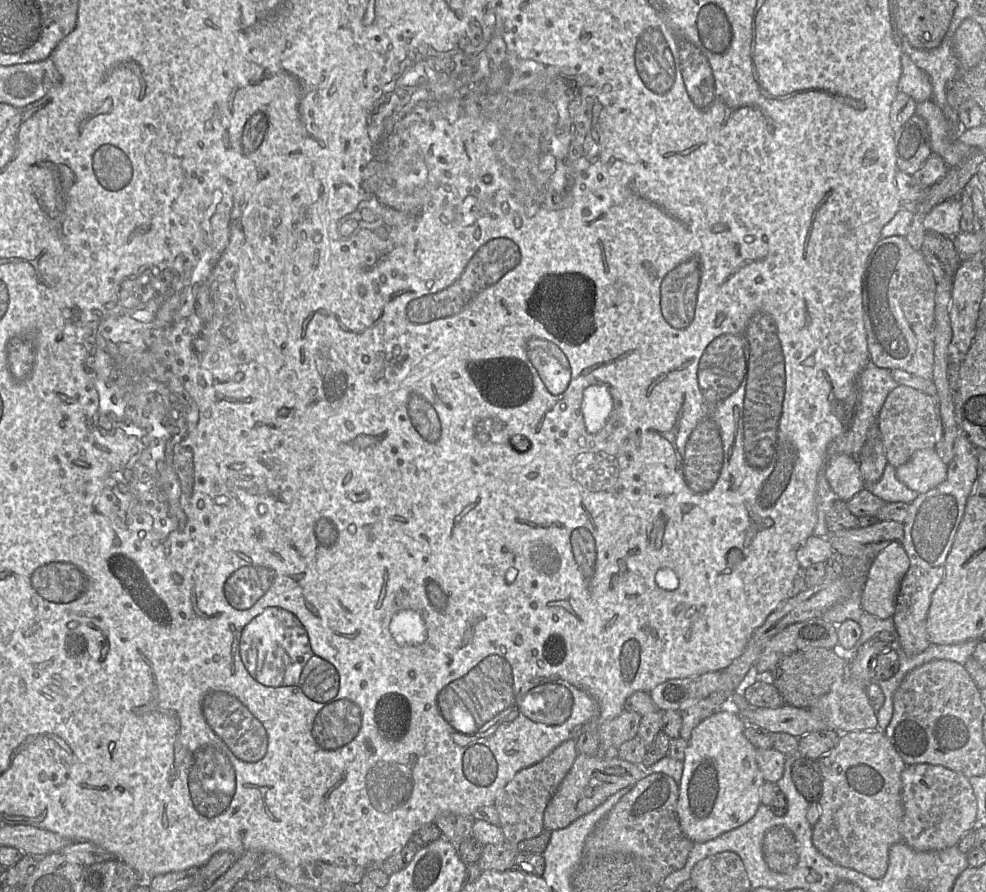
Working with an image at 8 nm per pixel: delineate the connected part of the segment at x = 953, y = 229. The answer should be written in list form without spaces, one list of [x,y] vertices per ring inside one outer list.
[[[954,197],[936,205],[924,219],[927,232],[935,232],[948,238],[961,232],[960,220],[962,204],[959,197]]]

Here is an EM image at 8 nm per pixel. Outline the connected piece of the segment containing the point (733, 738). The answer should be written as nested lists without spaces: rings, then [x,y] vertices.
[[[731,707],[715,712],[692,731],[683,759],[679,785],[677,816],[682,831],[693,843],[703,843],[748,822],[761,805],[760,788],[765,783],[756,761],[757,748],[744,735],[747,723]]]

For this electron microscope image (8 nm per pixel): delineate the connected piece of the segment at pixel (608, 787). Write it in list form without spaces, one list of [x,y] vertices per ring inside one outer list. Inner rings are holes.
[[[577,754],[572,767],[548,802],[543,816],[544,828],[565,828],[579,817],[594,810],[617,791],[634,786],[651,773],[647,767],[634,764],[619,757],[599,758],[596,755]]]

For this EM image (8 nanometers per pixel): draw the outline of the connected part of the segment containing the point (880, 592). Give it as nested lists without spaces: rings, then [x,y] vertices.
[[[892,543],[873,560],[861,593],[862,609],[881,619],[894,615],[901,582],[910,560],[901,543]]]

